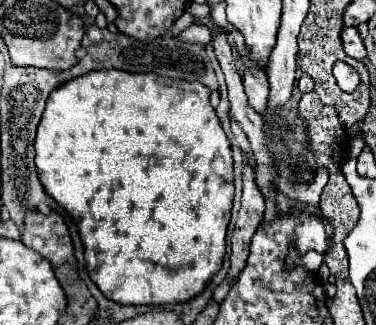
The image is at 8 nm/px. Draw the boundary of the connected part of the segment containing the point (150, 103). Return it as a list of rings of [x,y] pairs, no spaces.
[[[116,69],[90,71],[78,79],[66,81],[46,101],[38,133],[36,133],[36,169],[40,183],[46,193],[62,205],[78,223],[78,231],[84,243],[84,257],[90,279],[98,285],[104,297],[122,303],[122,305],[166,305],[166,303],[184,303],[204,291],[210,279],[222,267],[226,253],[226,229],[230,223],[230,209],[233,205],[233,161],[230,141],[220,127],[216,111],[210,105],[210,89],[202,83],[174,81],[154,73],[128,73]]]

